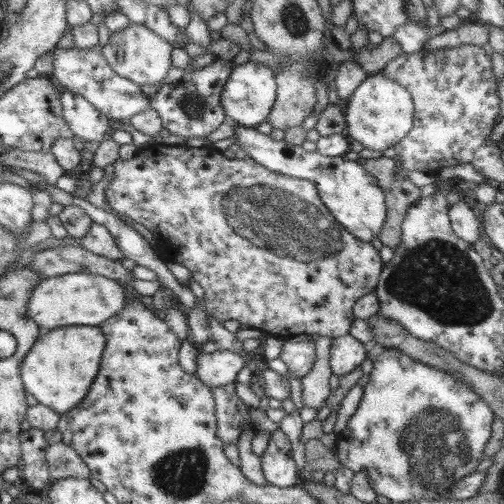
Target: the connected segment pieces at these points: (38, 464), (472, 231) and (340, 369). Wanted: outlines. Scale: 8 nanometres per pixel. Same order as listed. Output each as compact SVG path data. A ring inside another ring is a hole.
M34 428L21 432L19 444L21 461L24 462L24 470L20 474L28 482L32 493L43 494L52 481L45 460L45 451L49 445L44 432Z
M460 200L456 204L449 206L449 220L452 231L462 241L472 245L476 240L480 240L480 221L472 211L472 205L467 200Z
M346 333L334 337L330 346L330 368L339 377L356 370L366 360L366 346Z

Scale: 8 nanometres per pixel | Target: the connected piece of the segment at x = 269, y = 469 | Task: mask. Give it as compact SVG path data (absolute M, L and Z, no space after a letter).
M279 429L271 434L266 451L261 459L261 470L265 480L280 488L294 487L301 482L293 459L291 445L284 432Z

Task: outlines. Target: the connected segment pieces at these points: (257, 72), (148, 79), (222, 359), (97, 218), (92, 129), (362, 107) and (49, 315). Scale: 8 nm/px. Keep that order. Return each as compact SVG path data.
M251 60L241 65L233 65L228 82L224 84L221 106L224 113L236 123L247 127L258 127L266 121L277 98L277 82L270 67Z
M130 22L129 26L121 32L112 33L110 42L101 48L101 53L118 75L140 86L161 85L170 66L172 66L171 52L173 47L172 44L163 40L158 34L151 32L150 29Z
M217 348L212 353L198 354L196 364L194 374L205 385L222 386L235 382L238 372L246 366L246 359L236 352Z
M44 181L40 184L40 186L35 185L33 189L39 189L44 190L44 192L48 192L48 194L52 196L53 202L56 202L56 204L60 203L64 207L78 206L78 208L82 208L82 210L84 210L84 212L90 216L91 222L101 224L104 226L104 228L106 228L106 230L108 230L108 233L113 237L116 245L120 247L120 250L122 250L123 254L127 258L134 260L138 266L143 266L144 270L147 269L148 271L154 272L154 274L158 276L157 280L166 288L172 290L171 294L178 298L178 302L180 302L184 308L189 308L189 310L192 310L192 308L196 306L197 298L190 290L190 287L184 286L178 279L176 279L176 277L174 277L174 275L172 275L172 272L166 266L166 262L155 253L155 249L152 249L150 244L131 225L128 225L126 221L119 219L112 213L108 213L103 209L97 208L88 200L75 196L74 193L61 190L60 188L56 187L55 184L51 185L50 183Z
M61 89L62 116L70 130L83 142L102 142L108 138L109 118L94 109L82 96Z
M382 71L367 74L349 98L347 112L343 115L347 124L346 136L360 142L364 148L384 152L392 148L410 132L413 126L414 106L410 94L398 82L388 80Z
M68 273L40 279L34 285L26 316L38 324L42 331L72 325L98 327L100 323L122 311L126 296L130 293L122 283L94 273Z

